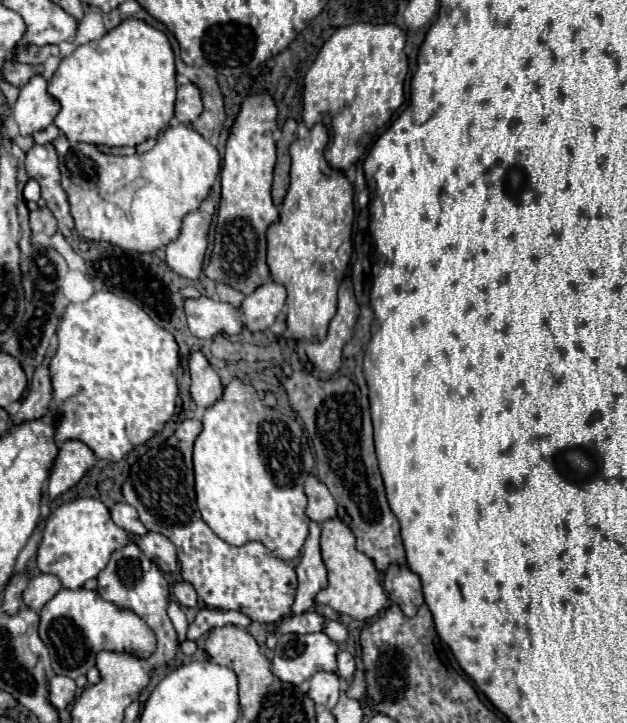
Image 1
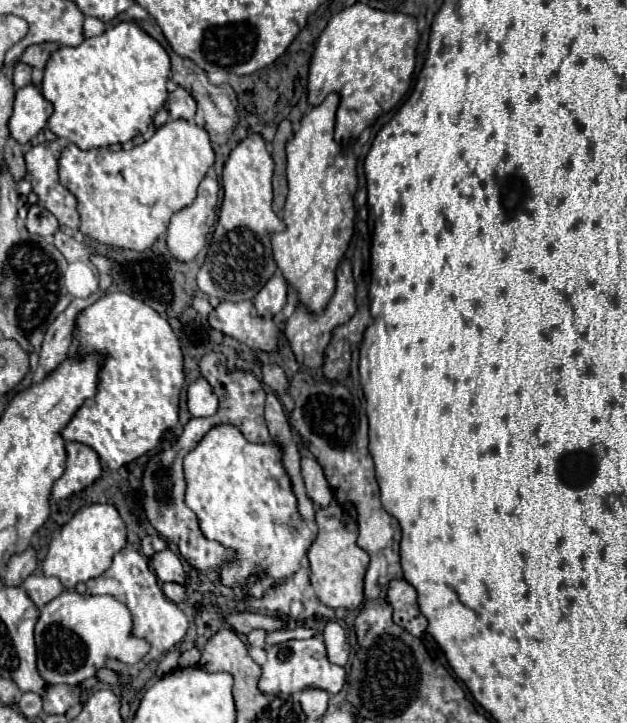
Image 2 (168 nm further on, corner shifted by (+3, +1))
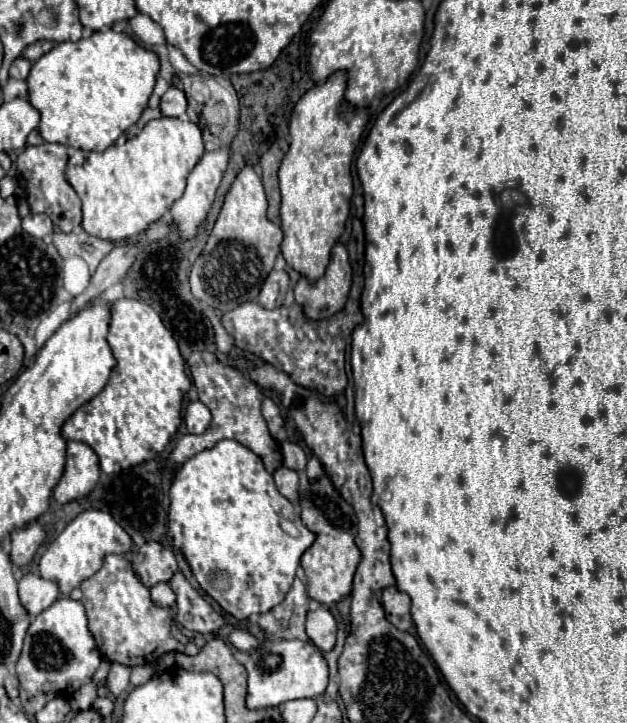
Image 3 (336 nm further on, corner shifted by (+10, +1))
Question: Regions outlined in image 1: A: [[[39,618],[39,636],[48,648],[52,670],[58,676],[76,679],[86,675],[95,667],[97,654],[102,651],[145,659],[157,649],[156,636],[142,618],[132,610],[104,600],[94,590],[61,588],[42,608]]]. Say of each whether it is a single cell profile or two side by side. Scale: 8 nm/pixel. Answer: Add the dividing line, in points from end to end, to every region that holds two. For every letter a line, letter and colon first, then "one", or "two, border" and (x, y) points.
A: one

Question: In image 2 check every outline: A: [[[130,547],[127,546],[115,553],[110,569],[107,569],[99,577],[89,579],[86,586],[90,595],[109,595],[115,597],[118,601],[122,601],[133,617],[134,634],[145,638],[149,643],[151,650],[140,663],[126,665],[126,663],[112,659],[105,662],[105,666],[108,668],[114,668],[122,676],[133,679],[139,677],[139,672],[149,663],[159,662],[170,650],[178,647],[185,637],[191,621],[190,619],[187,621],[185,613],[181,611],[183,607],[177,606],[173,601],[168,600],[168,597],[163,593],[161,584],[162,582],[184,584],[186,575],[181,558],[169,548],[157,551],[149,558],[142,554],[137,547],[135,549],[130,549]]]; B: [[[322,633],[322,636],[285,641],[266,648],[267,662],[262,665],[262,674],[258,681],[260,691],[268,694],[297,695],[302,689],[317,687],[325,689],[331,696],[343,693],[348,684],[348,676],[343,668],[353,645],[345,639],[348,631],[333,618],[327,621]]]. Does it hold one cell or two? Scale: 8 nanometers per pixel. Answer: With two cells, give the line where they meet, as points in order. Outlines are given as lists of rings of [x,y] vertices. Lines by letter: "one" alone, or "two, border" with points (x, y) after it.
A: two, border (150, 558), (149, 565), (154, 575), (161, 582)
B: two, border (321, 636), (328, 660), (343, 667)

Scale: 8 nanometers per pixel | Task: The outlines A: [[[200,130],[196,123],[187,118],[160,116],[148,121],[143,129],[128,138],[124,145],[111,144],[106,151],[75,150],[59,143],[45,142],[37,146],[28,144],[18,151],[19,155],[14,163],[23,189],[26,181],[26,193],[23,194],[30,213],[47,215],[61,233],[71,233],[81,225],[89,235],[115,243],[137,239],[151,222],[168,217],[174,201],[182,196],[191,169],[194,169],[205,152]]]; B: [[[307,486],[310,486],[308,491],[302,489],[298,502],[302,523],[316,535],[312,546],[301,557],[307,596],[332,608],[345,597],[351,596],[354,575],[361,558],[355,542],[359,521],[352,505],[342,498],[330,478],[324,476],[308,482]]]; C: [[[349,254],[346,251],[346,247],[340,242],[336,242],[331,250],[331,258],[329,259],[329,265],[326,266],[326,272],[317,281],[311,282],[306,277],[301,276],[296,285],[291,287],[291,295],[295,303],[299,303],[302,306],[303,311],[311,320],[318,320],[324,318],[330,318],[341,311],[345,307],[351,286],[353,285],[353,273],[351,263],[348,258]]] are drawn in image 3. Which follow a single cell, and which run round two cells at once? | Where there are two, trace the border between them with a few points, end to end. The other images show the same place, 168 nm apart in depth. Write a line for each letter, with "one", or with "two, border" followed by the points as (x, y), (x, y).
A: two, border (70, 149), (65, 174), (67, 181), (80, 200), (81, 224)
B: one
C: one

